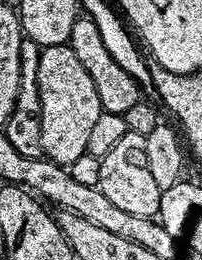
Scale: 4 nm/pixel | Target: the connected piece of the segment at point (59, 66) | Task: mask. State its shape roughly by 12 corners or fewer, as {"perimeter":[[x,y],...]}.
{"perimeter":[[67,44],[37,61],[41,149],[70,165],[102,113]]}

